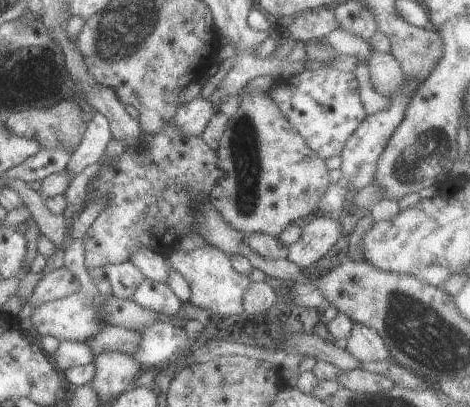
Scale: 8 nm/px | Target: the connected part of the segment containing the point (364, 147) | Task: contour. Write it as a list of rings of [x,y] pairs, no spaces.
[[[403,75],[402,84],[396,89],[394,94],[388,95],[389,107],[383,111],[377,111],[372,115],[365,116],[353,134],[345,141],[343,150],[340,154],[341,177],[345,178],[356,191],[370,185],[373,181],[372,176],[376,169],[379,155],[383,152],[385,145],[389,142],[391,135],[396,131],[399,123],[404,119],[405,111],[411,102],[413,93],[418,89],[424,79],[415,76]]]

